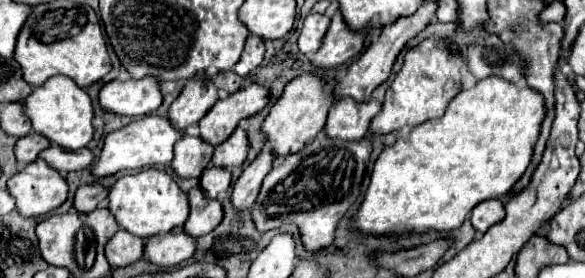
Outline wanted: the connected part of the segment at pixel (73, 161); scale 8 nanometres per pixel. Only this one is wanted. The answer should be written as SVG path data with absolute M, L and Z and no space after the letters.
M50 146L40 152L40 158L46 160L52 168L56 168L62 174L88 168L94 162L94 154L88 148L80 152L70 152L70 150L60 150L60 146Z

